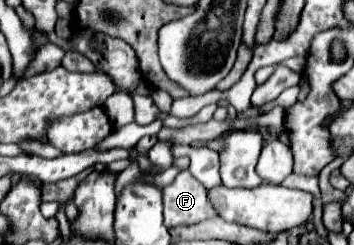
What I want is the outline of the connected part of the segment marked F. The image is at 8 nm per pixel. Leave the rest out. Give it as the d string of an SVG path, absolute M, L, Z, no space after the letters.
M177 175L163 191L167 227L191 225L215 217L215 209L207 203L207 189L193 175Z

